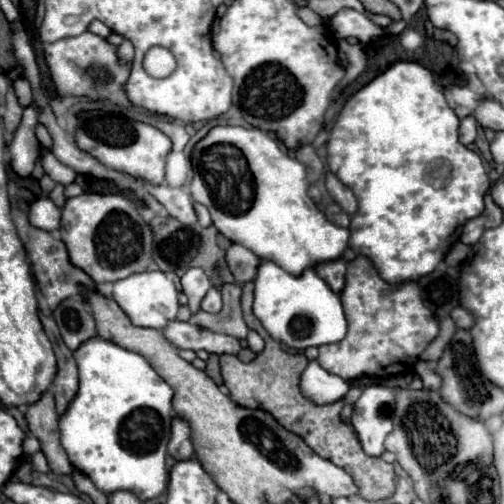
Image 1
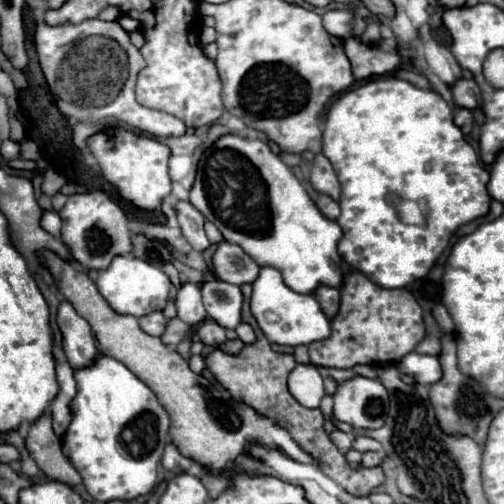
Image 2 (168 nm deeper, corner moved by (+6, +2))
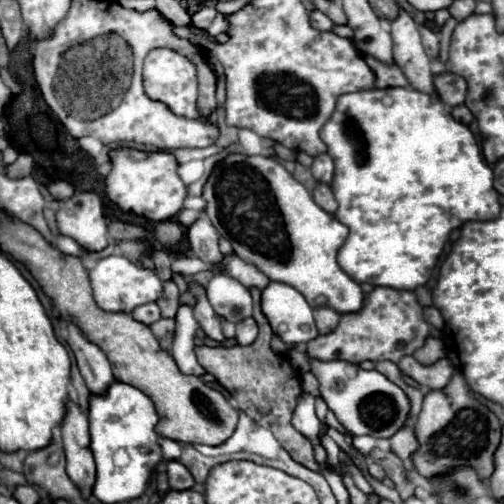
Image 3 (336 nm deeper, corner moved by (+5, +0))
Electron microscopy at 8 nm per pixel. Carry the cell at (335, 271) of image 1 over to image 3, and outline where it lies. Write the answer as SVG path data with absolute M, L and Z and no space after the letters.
M316 307L314 309L314 319L316 319L320 335L324 335L324 333L330 333L338 325L340 315L330 307Z

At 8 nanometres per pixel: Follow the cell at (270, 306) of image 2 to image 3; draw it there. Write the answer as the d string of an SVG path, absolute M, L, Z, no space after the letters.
M270 281L262 289L260 305L272 331L286 345L304 345L318 337L312 307L294 287Z

